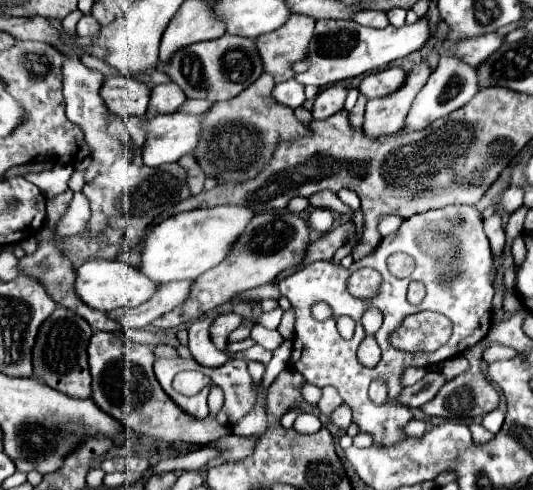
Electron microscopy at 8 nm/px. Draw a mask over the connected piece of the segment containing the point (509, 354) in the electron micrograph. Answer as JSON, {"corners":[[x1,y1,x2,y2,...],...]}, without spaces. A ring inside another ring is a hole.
{"corners":[[493,344,491,348,487,348,485,350,485,354,483,354,483,360,489,364,489,362,501,362,501,360,509,360,509,358,513,358,517,354,517,350,513,350,513,348,505,348,505,346,497,346,497,344]]}

